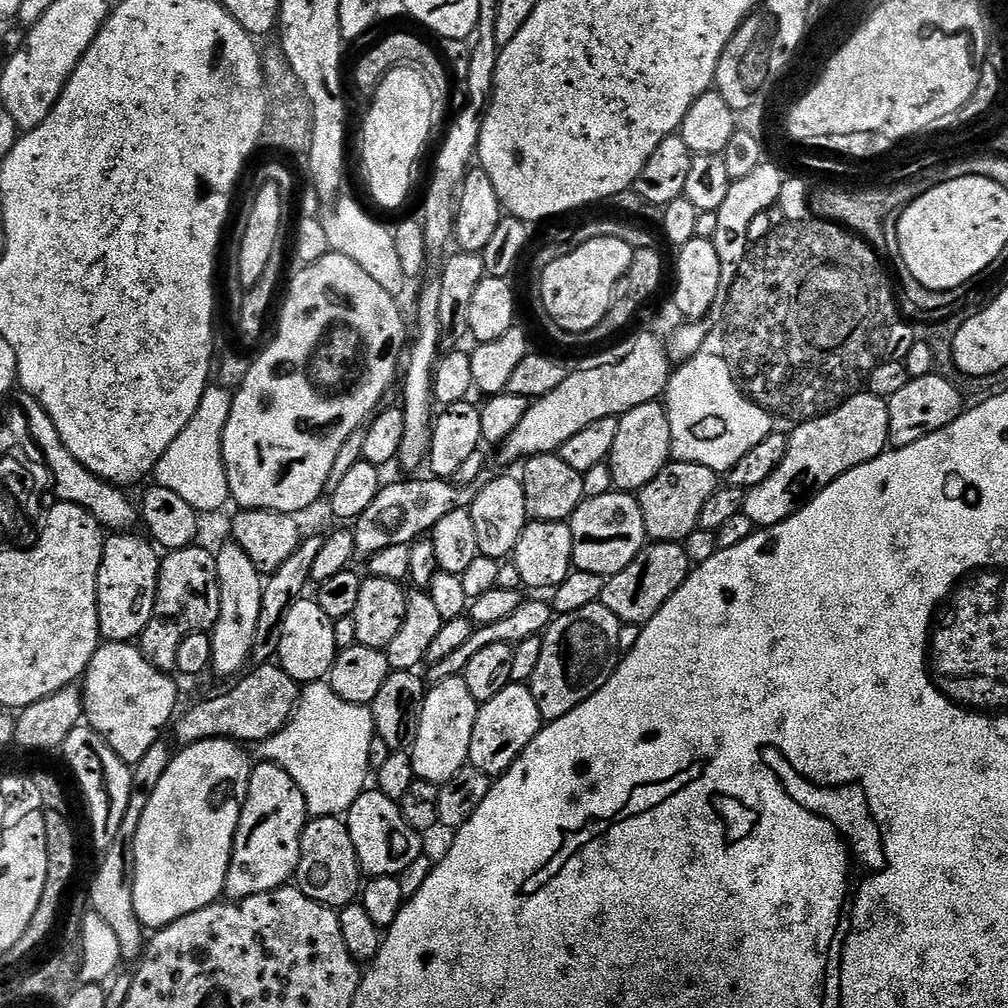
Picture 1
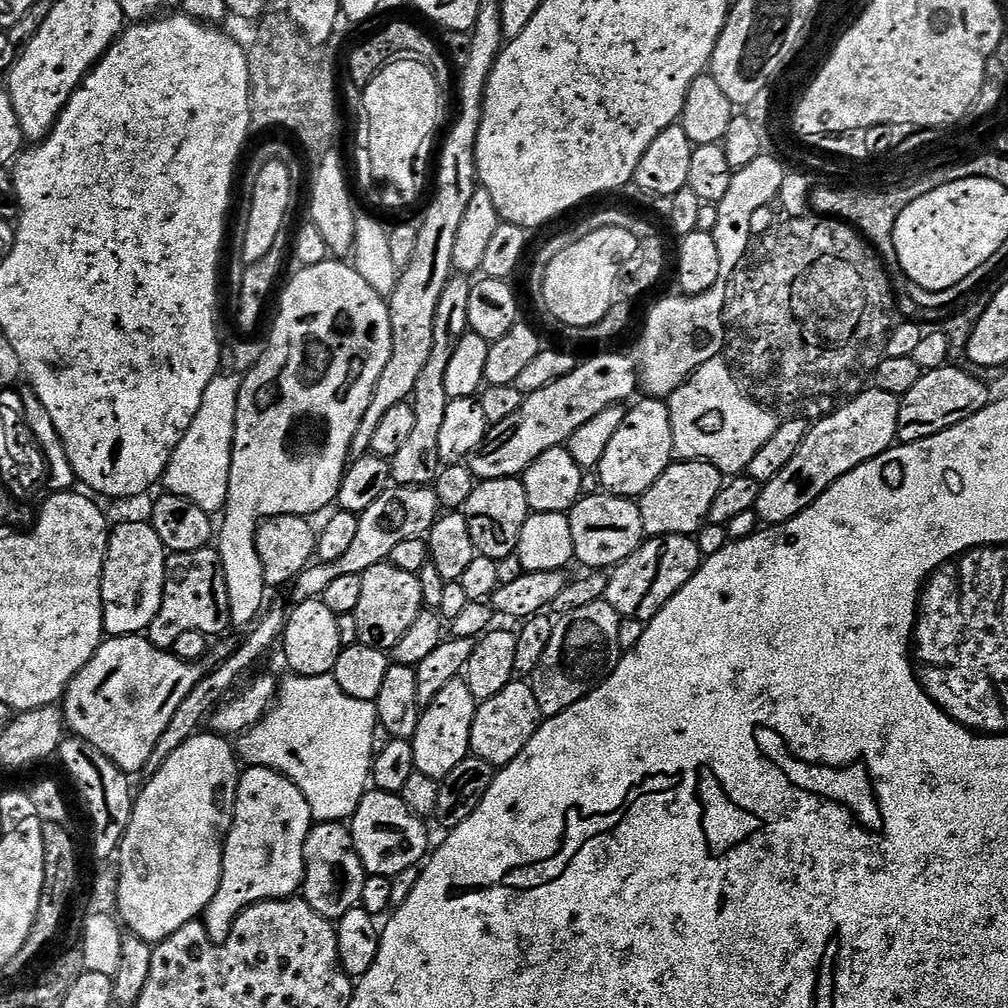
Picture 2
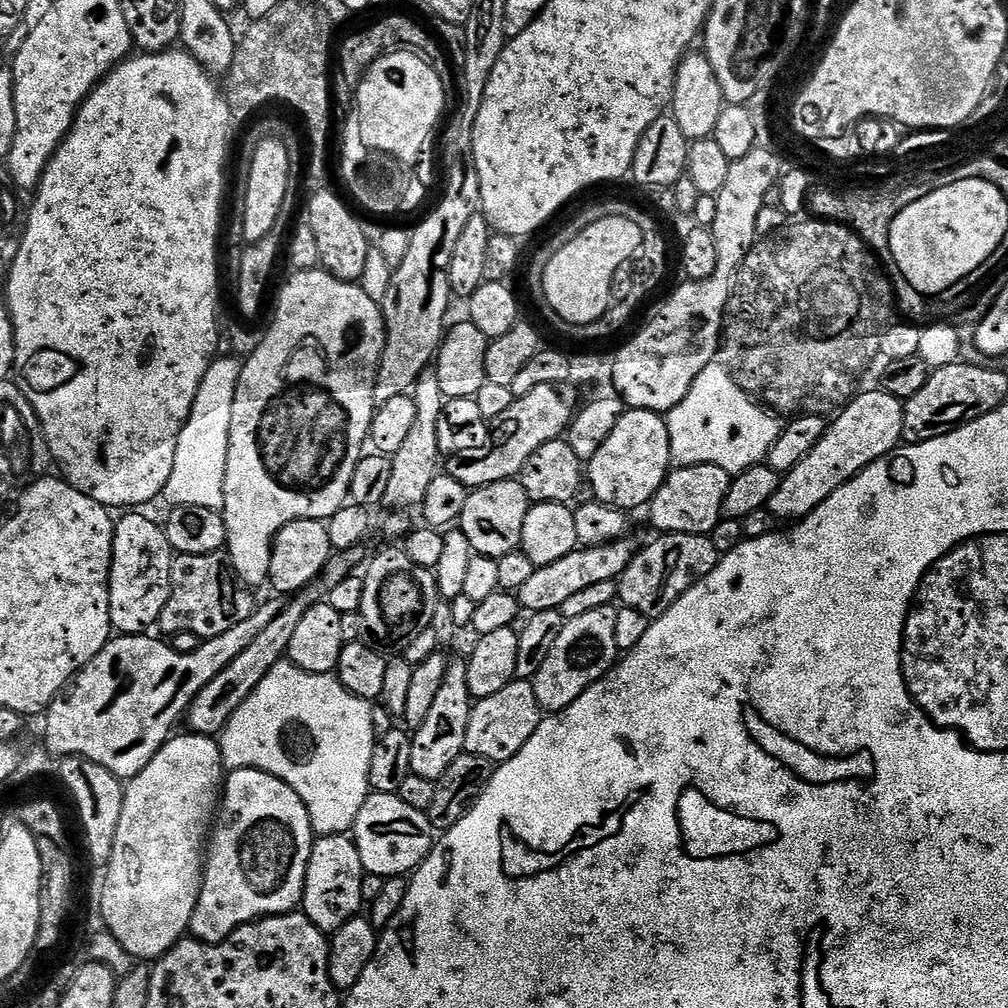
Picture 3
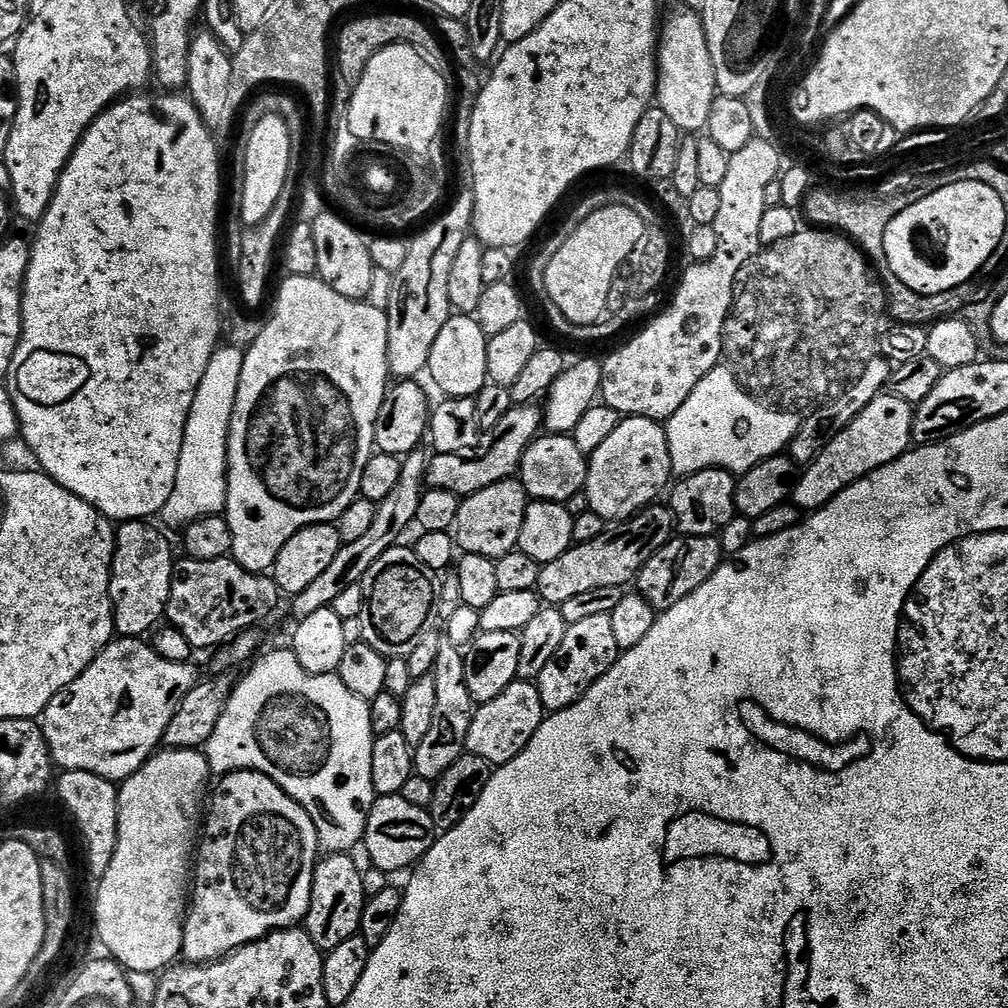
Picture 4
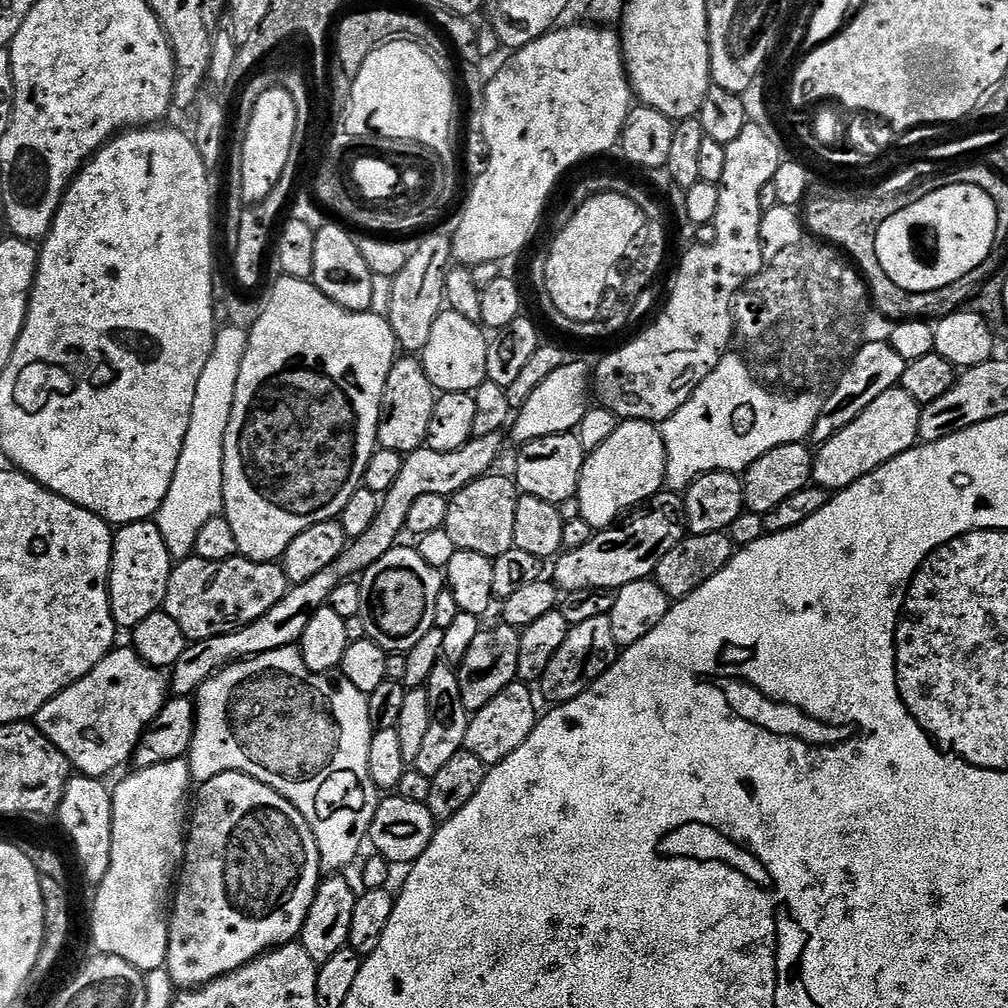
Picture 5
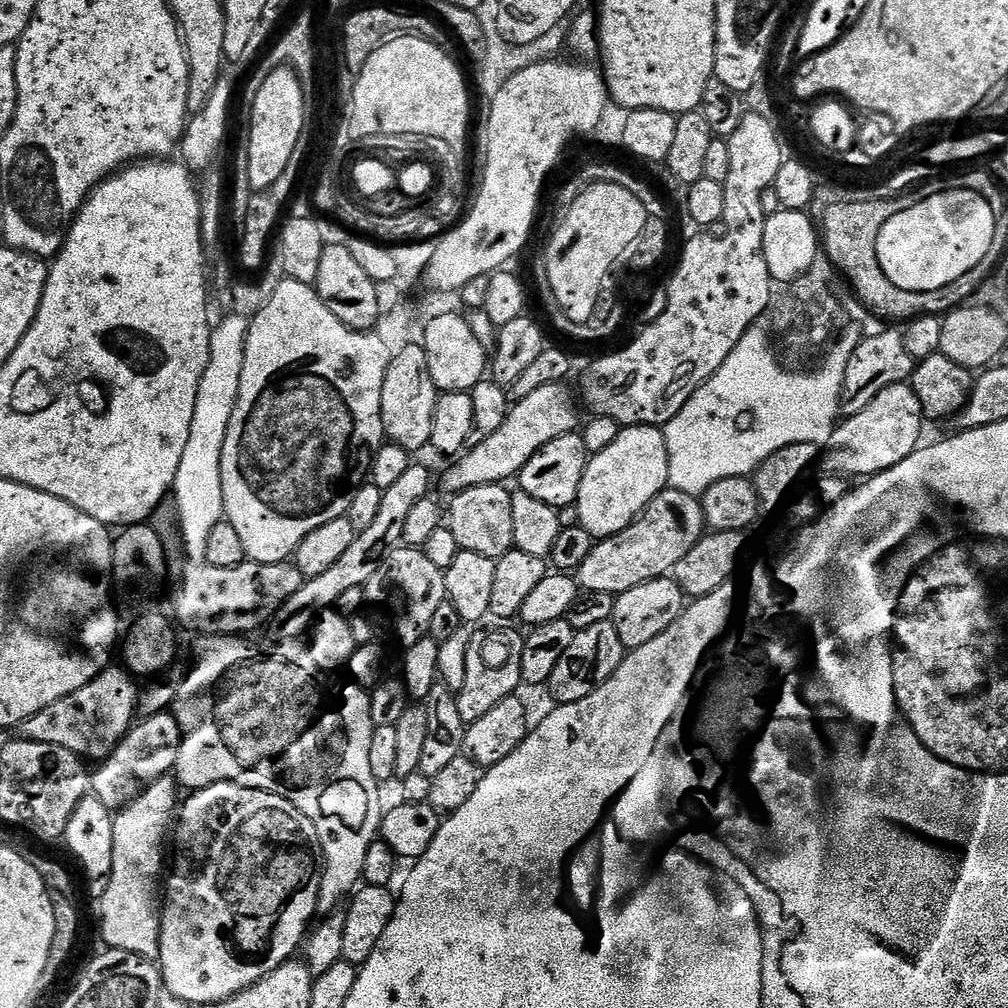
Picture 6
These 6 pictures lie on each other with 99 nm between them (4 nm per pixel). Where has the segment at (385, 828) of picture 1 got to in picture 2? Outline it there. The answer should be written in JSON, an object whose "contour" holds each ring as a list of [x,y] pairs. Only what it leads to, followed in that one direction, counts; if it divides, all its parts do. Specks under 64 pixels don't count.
{"contour":[[[379,790],[365,792],[350,821],[352,844],[365,873],[368,876],[391,878],[402,874],[402,870],[417,867],[430,852],[428,832],[424,829],[424,824],[421,817],[416,816],[401,802],[397,793]]]}

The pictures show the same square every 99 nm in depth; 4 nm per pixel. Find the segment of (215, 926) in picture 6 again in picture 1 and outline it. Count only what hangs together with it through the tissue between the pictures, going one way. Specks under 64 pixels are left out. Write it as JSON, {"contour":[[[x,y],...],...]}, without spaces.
{"contour":[[[257,763],[252,770],[242,814],[238,818],[224,896],[229,901],[245,900],[254,894],[285,887],[295,877],[300,864],[300,839],[309,819],[304,795],[294,778],[274,763]]]}

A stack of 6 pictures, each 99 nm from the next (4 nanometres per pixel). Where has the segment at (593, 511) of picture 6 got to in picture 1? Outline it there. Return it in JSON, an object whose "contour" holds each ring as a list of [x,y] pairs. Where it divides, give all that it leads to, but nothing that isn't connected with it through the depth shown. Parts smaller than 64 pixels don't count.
{"contour":[[[660,402],[634,406],[634,410],[630,410],[619,417],[619,422],[618,438],[614,438],[614,448],[611,454],[608,455],[606,464],[611,469],[611,483],[619,491],[636,494],[664,469],[665,464],[669,463],[670,457],[672,456],[672,439],[670,438],[668,409]]]}

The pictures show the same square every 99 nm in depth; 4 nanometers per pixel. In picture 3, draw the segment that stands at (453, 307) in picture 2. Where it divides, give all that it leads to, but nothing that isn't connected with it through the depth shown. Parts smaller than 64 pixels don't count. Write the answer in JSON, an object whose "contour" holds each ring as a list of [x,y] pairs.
{"contour":[[[429,370],[421,374],[416,381],[414,399],[418,406],[418,418],[414,418],[414,430],[410,430],[406,442],[402,442],[402,450],[391,453],[392,473],[386,489],[384,504],[392,510],[419,509],[426,498],[426,489],[430,482],[441,471],[442,453],[438,446],[438,420],[444,409],[446,398],[442,394],[442,386],[438,382],[435,371]]]}

